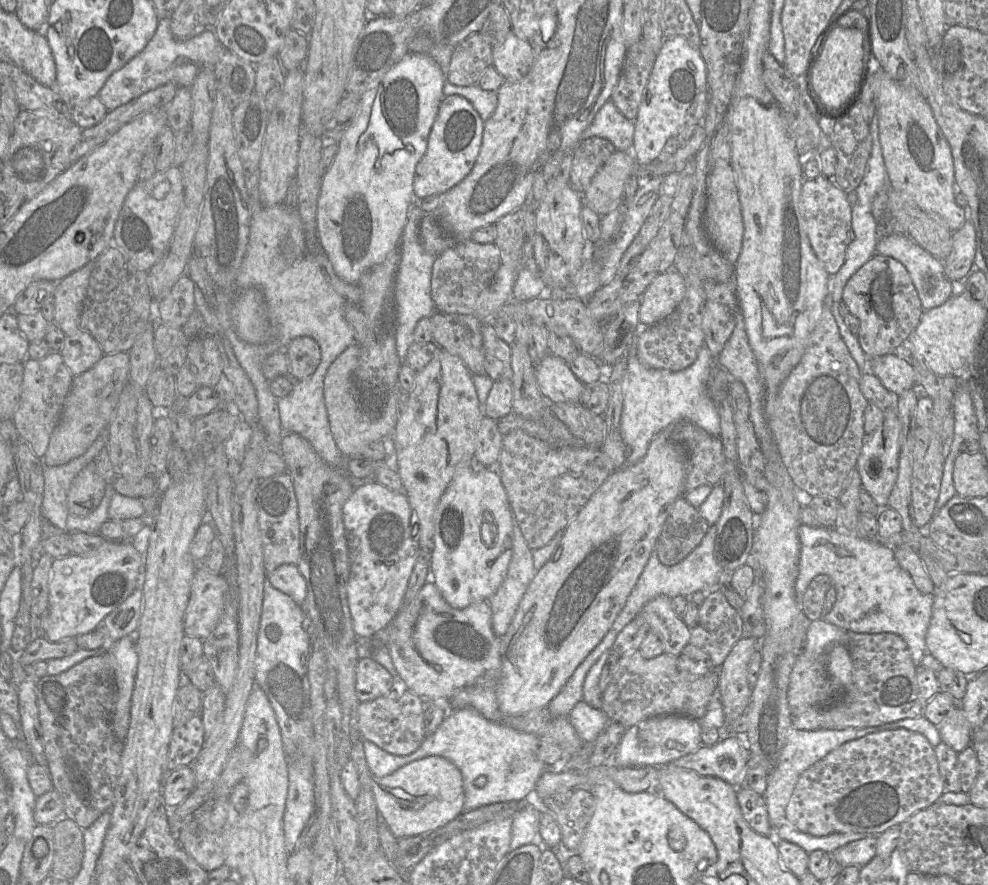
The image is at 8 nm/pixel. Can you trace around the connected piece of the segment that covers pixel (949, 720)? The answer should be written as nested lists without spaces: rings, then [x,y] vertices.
[[[958,702],[938,727],[941,741],[959,753],[972,742],[972,727]]]

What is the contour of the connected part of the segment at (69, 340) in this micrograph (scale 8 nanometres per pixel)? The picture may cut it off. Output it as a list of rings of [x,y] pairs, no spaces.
[[[82,329],[66,337],[60,353],[74,377],[91,369],[104,355],[94,337]]]

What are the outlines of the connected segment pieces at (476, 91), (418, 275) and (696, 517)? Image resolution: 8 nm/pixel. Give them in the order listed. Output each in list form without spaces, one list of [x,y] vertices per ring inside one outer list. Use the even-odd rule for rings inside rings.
[[[446,81],[443,87],[444,96],[459,95],[467,99],[485,122],[497,107],[497,91],[486,91],[479,86],[455,86]]]
[[[420,205],[410,207],[408,219],[399,243],[401,259],[396,274],[394,291],[399,324],[396,333],[396,348],[403,363],[406,363],[409,347],[415,343],[414,332],[418,322],[437,311],[431,295],[432,268],[437,256],[427,252],[418,238],[419,223],[425,214]]]
[[[683,496],[672,505],[656,543],[659,560],[665,566],[673,566],[687,557],[710,527],[698,508]]]

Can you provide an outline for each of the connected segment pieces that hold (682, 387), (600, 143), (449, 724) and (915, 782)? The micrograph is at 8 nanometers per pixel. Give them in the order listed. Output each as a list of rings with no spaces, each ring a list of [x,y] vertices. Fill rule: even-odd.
[[[635,346],[627,353],[626,359],[620,422],[622,439],[627,448],[626,465],[639,462],[647,453],[652,438],[680,421],[690,421],[710,435],[720,436],[718,404],[709,388],[716,359],[706,346],[699,349],[693,364],[680,371],[646,368],[638,359]]]
[[[591,137],[580,140],[572,150],[572,167],[569,183],[580,194],[584,194],[593,177],[616,152],[606,138]]]
[[[466,707],[448,713],[442,724],[421,746],[407,756],[390,754],[374,743],[363,739],[363,748],[372,776],[388,776],[405,765],[428,756],[441,756],[451,761],[460,771],[464,786],[463,812],[489,804],[522,801],[534,790],[546,764],[537,757],[540,738],[520,732],[504,724],[487,720],[478,711]]]
[[[906,729],[884,730],[846,742],[806,769],[786,806],[785,817],[797,830],[816,837],[847,832],[881,834],[935,804],[943,793],[937,758],[927,738]]]

